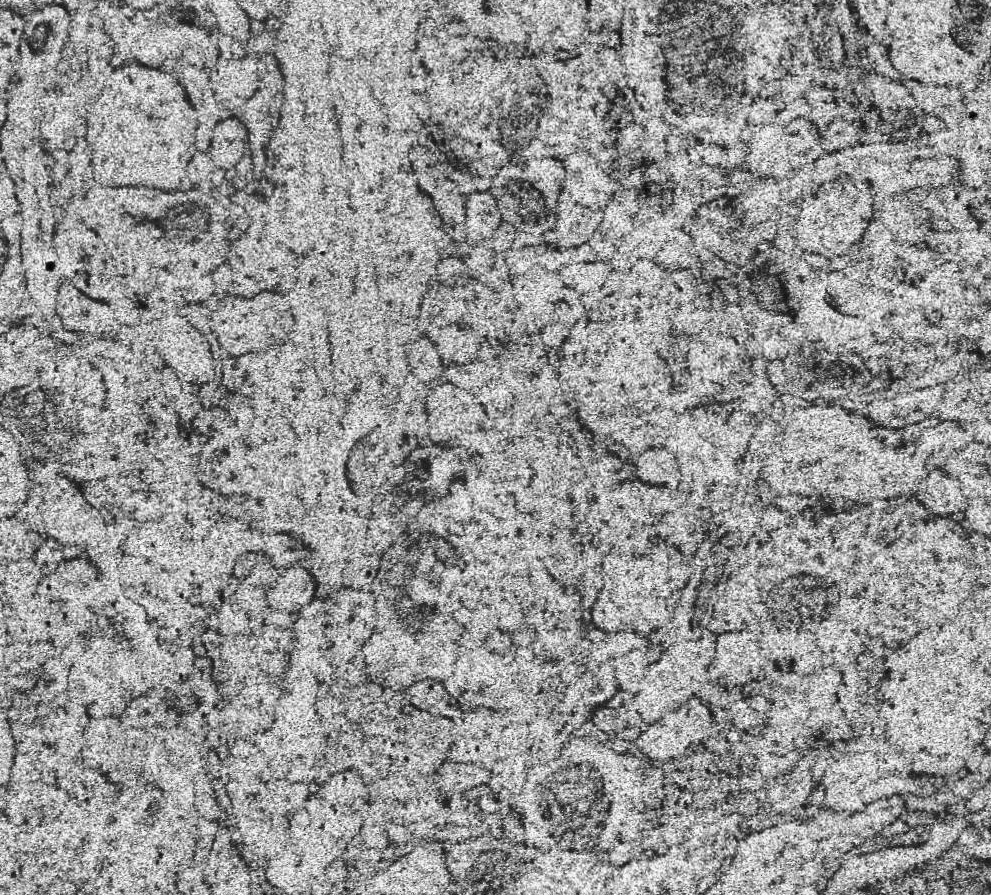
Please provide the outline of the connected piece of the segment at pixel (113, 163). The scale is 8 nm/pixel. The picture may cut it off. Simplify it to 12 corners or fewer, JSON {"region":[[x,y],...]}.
{"region":[[127,60],[87,104],[97,186],[169,190],[195,156],[181,80]]}

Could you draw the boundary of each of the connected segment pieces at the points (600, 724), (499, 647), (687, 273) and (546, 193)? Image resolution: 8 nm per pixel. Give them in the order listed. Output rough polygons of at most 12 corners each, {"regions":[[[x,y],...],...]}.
{"regions":[[[599,704],[593,726],[613,736],[613,708]],[[493,630],[485,638],[485,648],[495,656],[505,656],[513,636],[505,630]],[[639,260],[561,348],[619,460],[733,380],[723,296]],[[563,160],[505,164],[489,192],[501,218],[541,238],[553,228]]]}

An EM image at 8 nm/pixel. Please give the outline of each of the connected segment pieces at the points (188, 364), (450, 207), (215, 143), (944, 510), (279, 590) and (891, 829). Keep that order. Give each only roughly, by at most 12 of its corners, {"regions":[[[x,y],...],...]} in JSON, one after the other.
{"regions":[[[171,314],[157,328],[169,366],[181,382],[213,380],[203,334]],[[449,180],[419,186],[433,198],[445,228],[463,224],[463,192]],[[219,120],[209,156],[215,166],[235,166],[249,144],[243,122]],[[943,468],[925,474],[915,498],[939,518],[967,506]],[[281,570],[267,594],[277,612],[299,612],[317,594],[315,570]],[[900,818],[886,826],[885,837],[905,833],[910,827]]]}

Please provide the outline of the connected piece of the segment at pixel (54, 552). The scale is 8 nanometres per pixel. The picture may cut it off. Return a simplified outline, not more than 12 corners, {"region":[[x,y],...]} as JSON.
{"region":[[45,538],[35,552],[39,574],[49,574],[61,558],[59,544]]}

